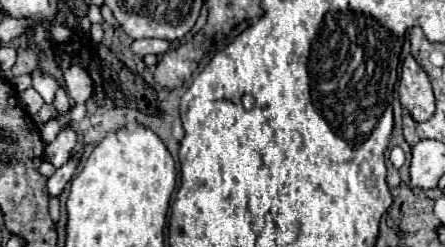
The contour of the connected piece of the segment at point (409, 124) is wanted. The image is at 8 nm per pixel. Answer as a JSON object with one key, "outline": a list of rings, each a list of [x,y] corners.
{"outline":[[[405,111],[403,113],[403,137],[405,137],[405,141],[413,147],[417,141],[419,141],[419,135],[417,135],[417,131],[415,131],[415,121],[411,119],[411,115]]]}

